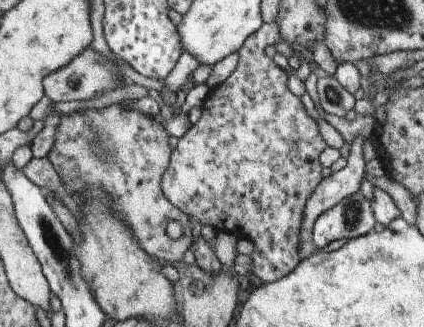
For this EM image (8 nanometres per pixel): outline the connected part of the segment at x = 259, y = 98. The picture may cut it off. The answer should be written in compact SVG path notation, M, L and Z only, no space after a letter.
M276 21L266 23L263 29L257 29L252 33L245 43L239 49L239 63L235 67L235 71L227 77L221 85L218 85L203 99L201 117L196 124L189 127L189 131L178 139L178 144L169 162L167 171L163 173L161 178L161 189L165 193L171 203L186 213L190 217L196 217L202 226L209 225L217 232L229 232L233 235L238 235L249 239L253 242L253 252L250 254L253 261L253 274L257 275L261 281L265 283L273 283L279 281L285 274L291 273L297 267L299 261L299 231L301 231L301 221L303 221L303 213L305 205L309 197L313 195L315 188L323 181L323 165L319 162L319 155L328 146L321 135L317 121L309 116L307 109L303 106L301 98L295 96L287 87L287 73L281 68L273 58L265 53L265 47L269 45L269 41L277 41L279 37L279 25Z

